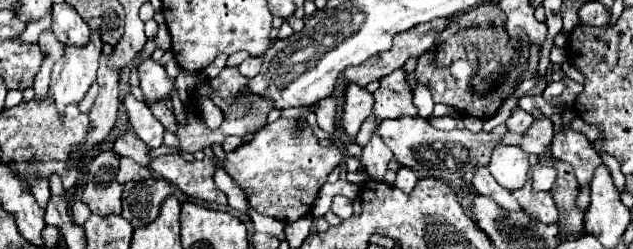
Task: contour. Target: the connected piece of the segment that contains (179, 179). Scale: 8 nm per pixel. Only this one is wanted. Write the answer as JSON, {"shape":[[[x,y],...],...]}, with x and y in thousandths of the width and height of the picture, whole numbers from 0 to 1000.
{"shape":[[[256,622],[240,647],[240,679],[281,743],[297,791],[357,823],[357,783],[338,743],[338,647],[329,631],[319,647],[294,647],[284,622]]]}

